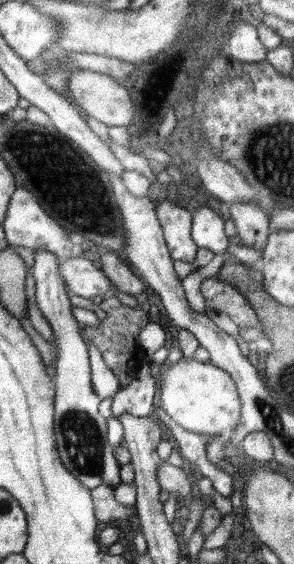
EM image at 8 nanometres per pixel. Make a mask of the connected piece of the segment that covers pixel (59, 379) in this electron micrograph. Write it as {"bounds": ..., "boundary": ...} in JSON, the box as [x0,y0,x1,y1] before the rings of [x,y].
{"bounds":[31,249,120,490],"boundary":[[[34,249],[34,266],[31,271],[36,283],[36,305],[52,328],[58,344],[58,358],[54,373],[54,435],[59,458],[64,467],[92,490],[100,485],[116,488],[120,483],[120,467],[114,457],[114,449],[107,439],[106,419],[98,412],[100,396],[94,392],[91,380],[91,363],[80,325],[72,314],[72,304],[60,269],[59,259],[44,249]]]}

